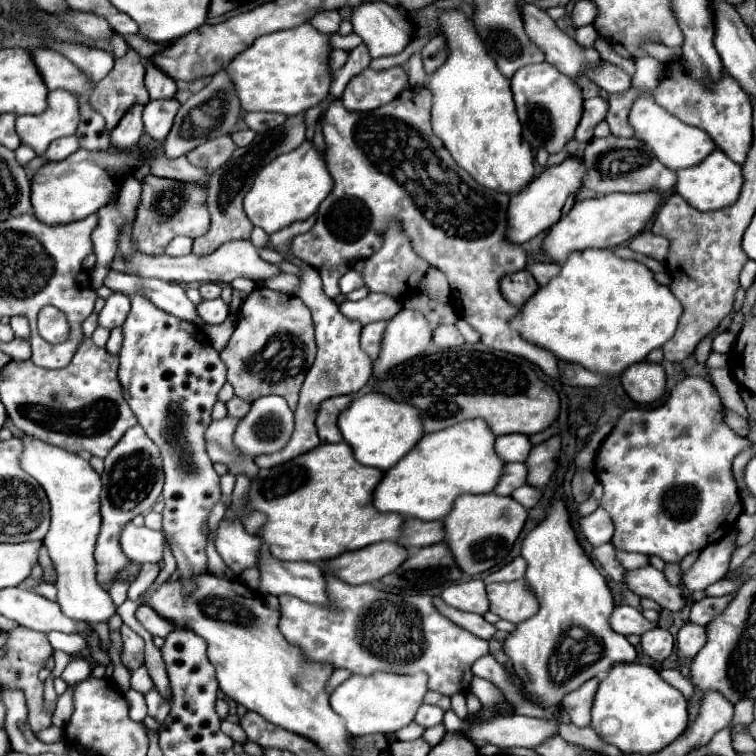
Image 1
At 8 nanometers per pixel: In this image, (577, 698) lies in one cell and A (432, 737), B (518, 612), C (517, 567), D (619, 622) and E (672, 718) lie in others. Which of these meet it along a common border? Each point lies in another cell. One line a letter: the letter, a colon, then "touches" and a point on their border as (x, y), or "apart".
A: apart
B: apart
C: apart
D: apart
E: touches (592, 702)

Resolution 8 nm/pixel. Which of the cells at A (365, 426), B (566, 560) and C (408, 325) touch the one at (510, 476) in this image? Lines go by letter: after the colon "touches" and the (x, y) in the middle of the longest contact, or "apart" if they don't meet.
A: apart
B: apart
C: apart

